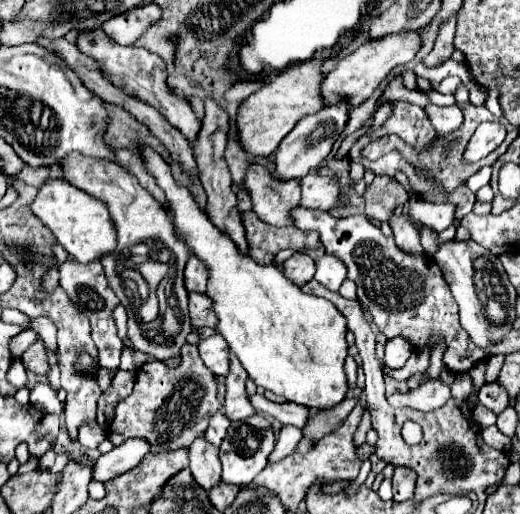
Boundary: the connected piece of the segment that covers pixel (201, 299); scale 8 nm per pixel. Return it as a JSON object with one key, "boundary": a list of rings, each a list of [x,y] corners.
{"boundary":[[[189,292],[189,316],[191,316],[191,324],[195,328],[205,328],[217,326],[217,316],[211,310],[211,300],[205,294],[197,294],[197,292]]]}

